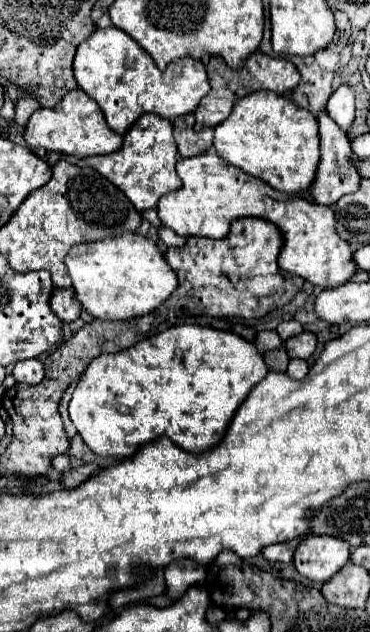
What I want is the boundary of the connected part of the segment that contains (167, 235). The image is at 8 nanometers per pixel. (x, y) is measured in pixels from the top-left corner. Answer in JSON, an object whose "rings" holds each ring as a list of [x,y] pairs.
{"rings":[[[160,227],[160,229],[158,229],[158,237],[160,237],[160,241],[162,241],[166,247],[182,247],[182,245],[186,243],[186,237],[178,235],[176,231],[172,231],[172,229],[168,229],[168,227]]]}

